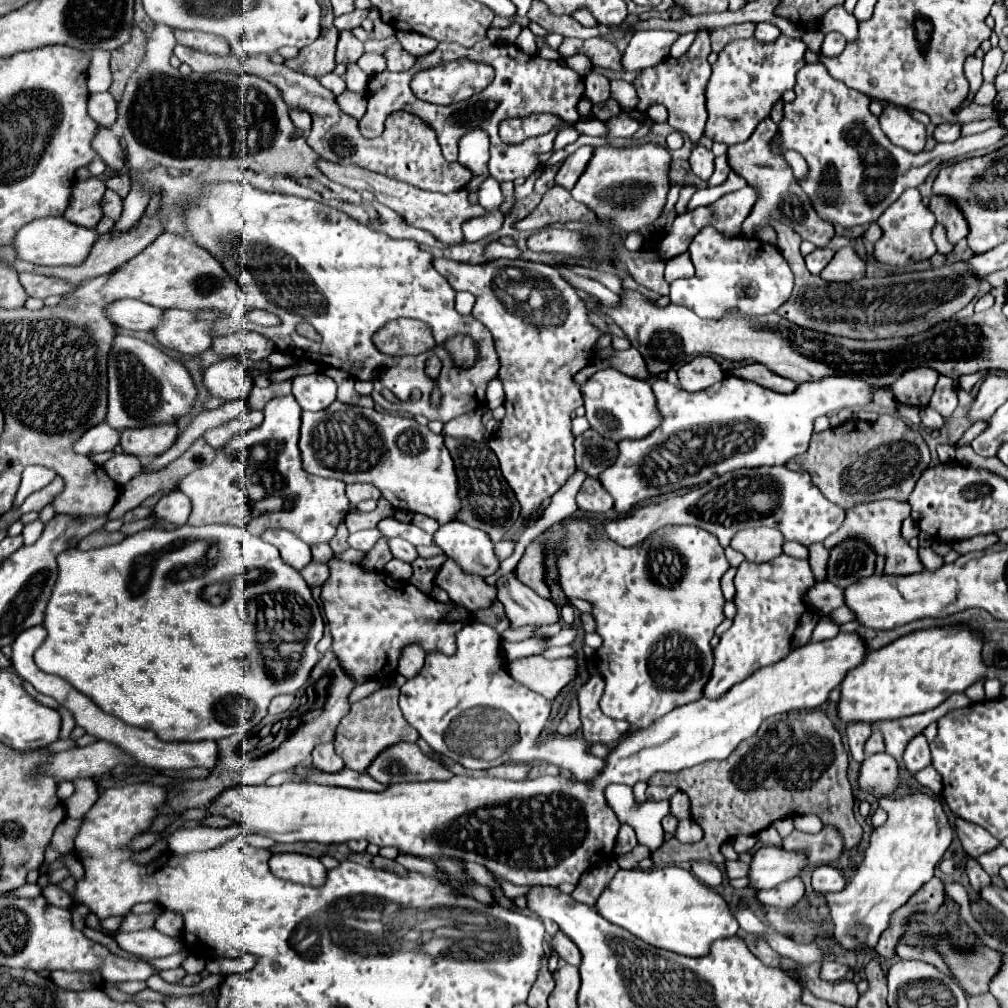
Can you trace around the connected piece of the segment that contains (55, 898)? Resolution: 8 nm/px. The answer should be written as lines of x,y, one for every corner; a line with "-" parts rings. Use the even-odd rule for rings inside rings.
49,884
47,888
43,888
43,896
45,900
49,900
49,904
53,906
59,906
59,908
71,908
73,900
67,892
63,892
61,888
57,888
55,884

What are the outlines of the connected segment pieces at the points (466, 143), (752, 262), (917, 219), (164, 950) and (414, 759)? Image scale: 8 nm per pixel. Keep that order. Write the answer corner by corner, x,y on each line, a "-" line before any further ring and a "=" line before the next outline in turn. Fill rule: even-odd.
481,128
465,132
465,136
461,136
459,140
459,162
475,174
467,186
469,192
477,192
479,184
489,176
487,160
489,160
489,134
=
703,228
691,242
689,254
695,276
671,284
671,302
691,308
701,318
721,318
721,312
739,308
745,314
777,312
793,290
793,272
779,248
755,238
725,238
715,228
=
917,188
903,192
877,220
883,230
883,236
873,244
873,256
877,262
887,266
909,266
915,262
929,260
937,248
931,238
931,228
935,226
935,216
929,214
927,206
921,202
921,194
=
147,928
147,930
139,930
139,932
117,932
115,940
125,952
139,956
143,960
169,956
183,948
179,938
159,934
155,928
=
395,744
373,760
367,774
381,784
411,782
411,780
451,780
453,772
437,760
419,752
417,744

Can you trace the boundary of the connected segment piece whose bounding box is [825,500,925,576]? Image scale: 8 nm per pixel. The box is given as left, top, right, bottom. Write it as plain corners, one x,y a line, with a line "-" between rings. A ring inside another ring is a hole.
881,500
881,502
869,502
869,504
859,504
851,510
847,510
845,514
845,522
841,526
839,532
835,532
833,536
829,536
825,540
825,548
833,548
835,544
843,542
845,536
861,536
865,542
869,542
873,546
873,550
877,554
883,554
887,556
887,562
885,562
885,572
887,574
913,574
913,572
921,572
925,570
923,562
919,560
919,554
917,550
913,550
899,534
899,528
901,528
901,522
909,516
909,504
907,502
897,502
897,500

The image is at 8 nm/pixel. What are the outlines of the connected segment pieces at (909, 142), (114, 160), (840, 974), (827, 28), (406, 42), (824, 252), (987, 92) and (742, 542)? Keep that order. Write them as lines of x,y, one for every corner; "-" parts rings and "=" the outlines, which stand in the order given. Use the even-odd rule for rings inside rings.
893,104
885,106
879,116
883,132
893,140
893,144
909,150
909,152
921,152
925,146
925,126
917,120
913,120
907,110
897,108
=
99,128
97,134
95,134
95,140
93,140
93,148
107,166
111,166
115,172
121,170
121,166
123,166
123,148
119,144
119,138
111,130
=
831,962
831,964
823,964
821,966
821,978
823,980
829,980
829,982
843,980
847,972
849,972
849,966
839,964
839,962
=
835,6
823,16
821,32
823,34
841,32
847,38
847,42
853,42
857,38
857,20
855,20
855,16
847,14
843,6
=
397,31
396,37
404,50
417,57
434,51
438,45
435,39
413,31
=
815,248
809,256
805,256
805,262
807,262
807,268
811,274
819,274
827,264
829,260
833,258
833,250
831,248
=
985,78
983,86
979,88
975,95
975,104
991,105
996,95
997,92
995,92
993,78
991,78
991,80
987,80
987,78
-
977,100
979,100
979,102
977,102
=
747,528
733,536
731,546
745,554
749,562
767,562
781,554
783,536
775,528

